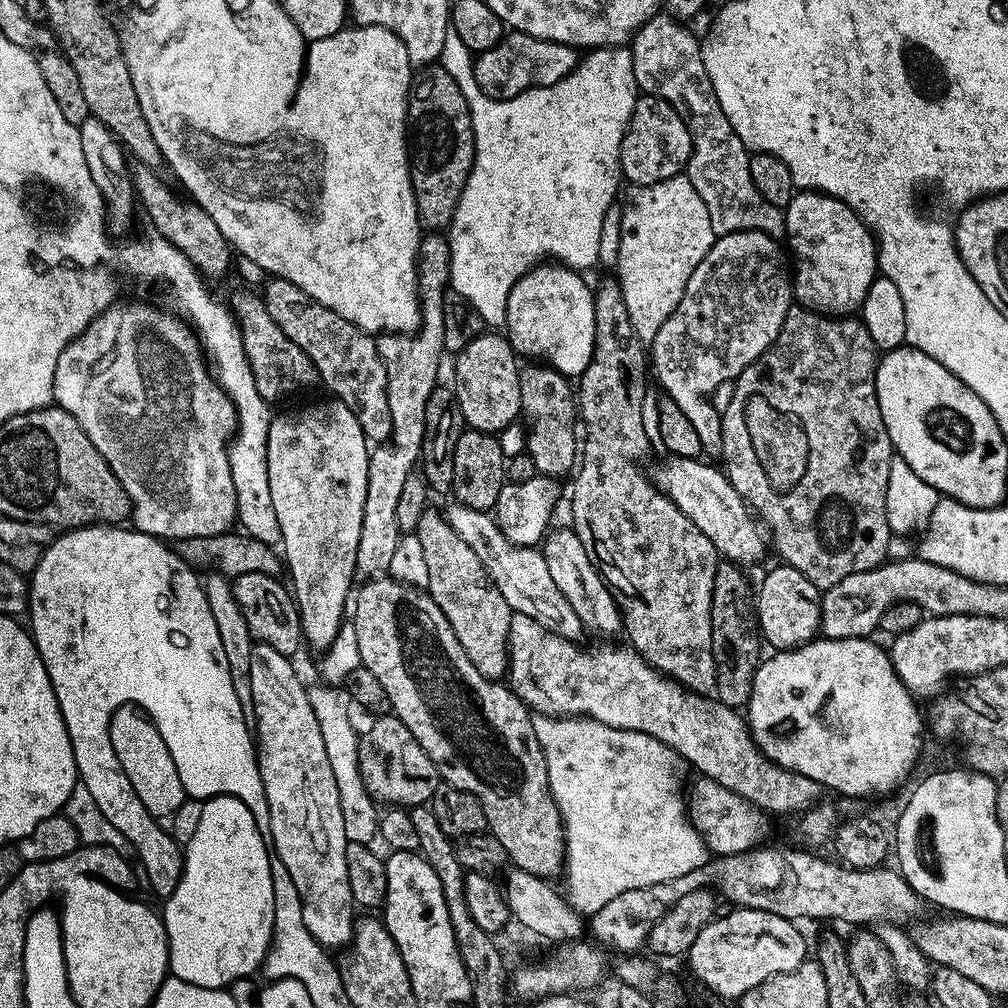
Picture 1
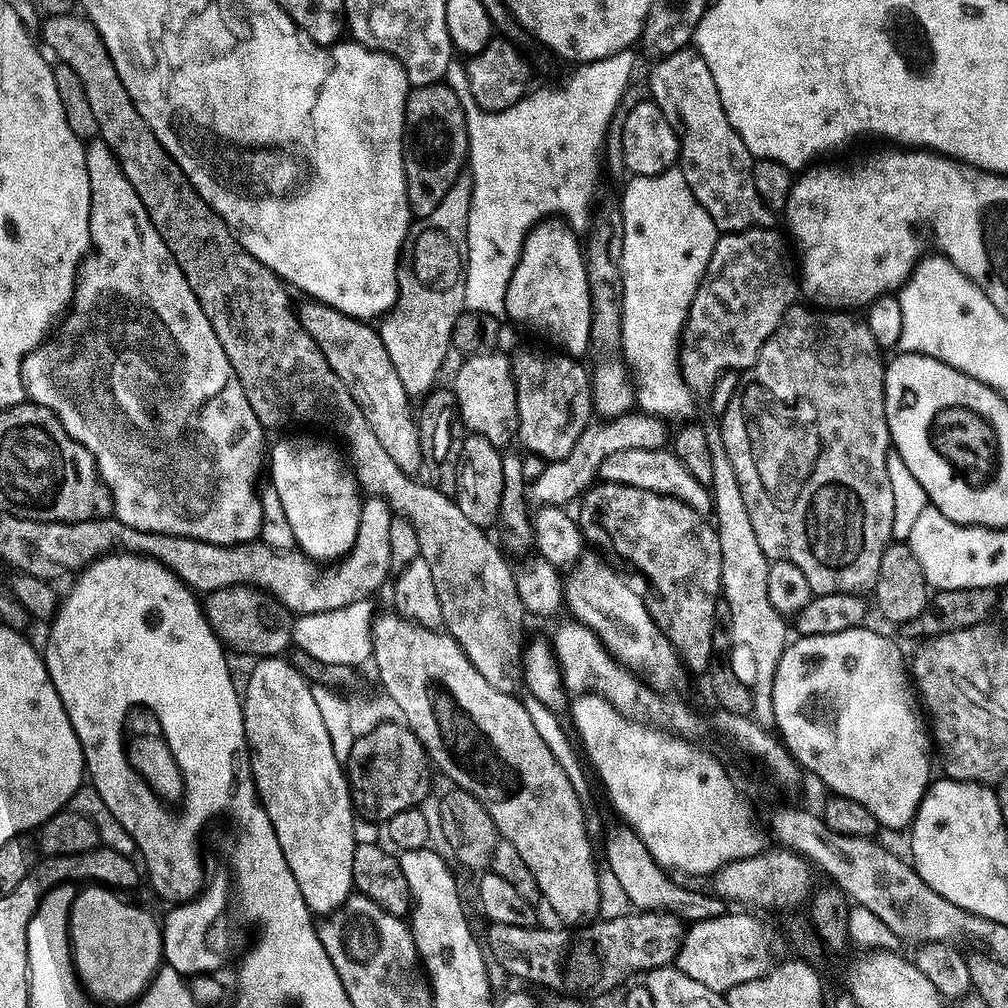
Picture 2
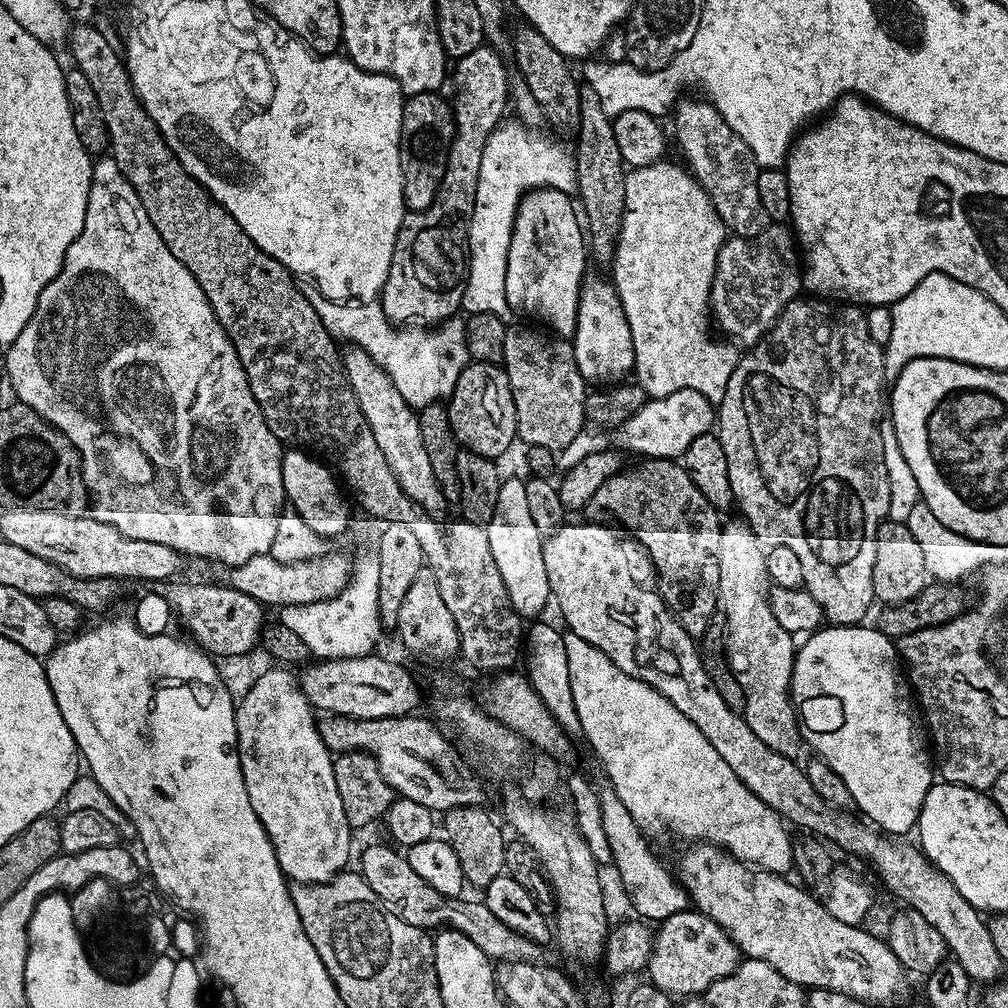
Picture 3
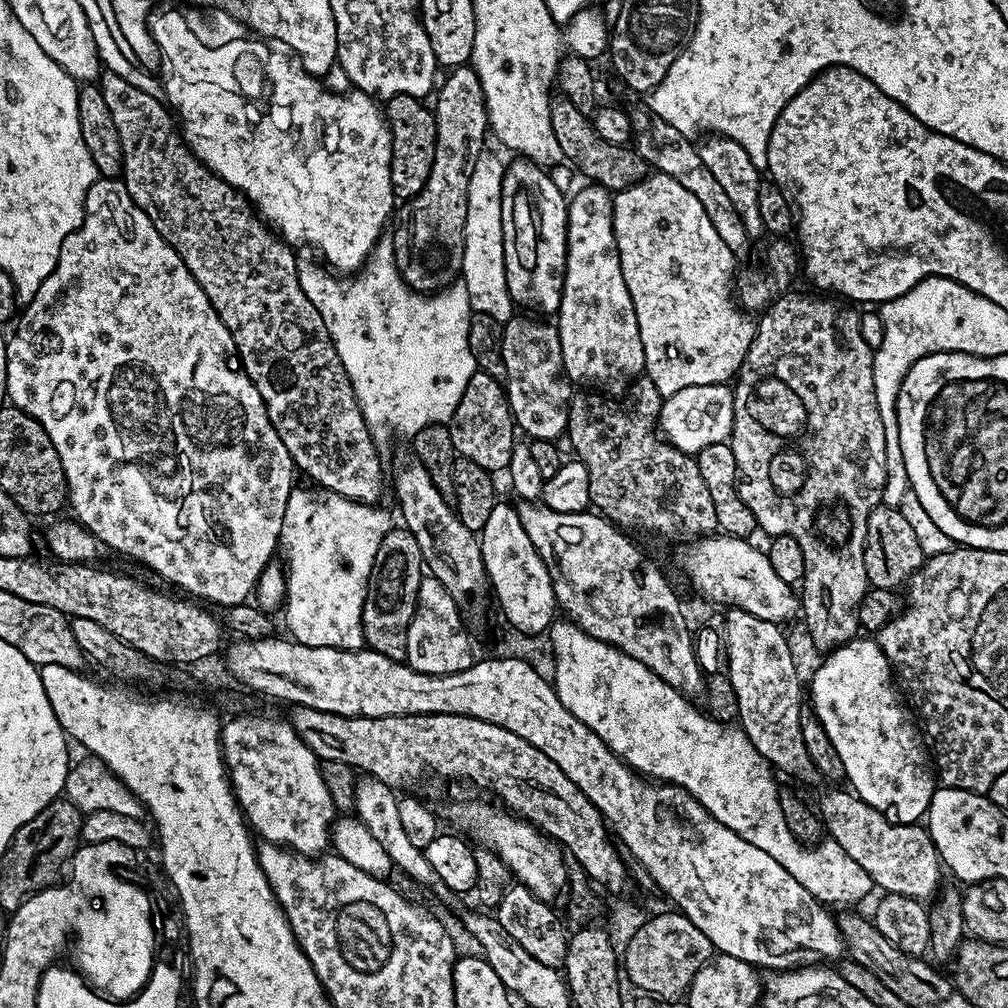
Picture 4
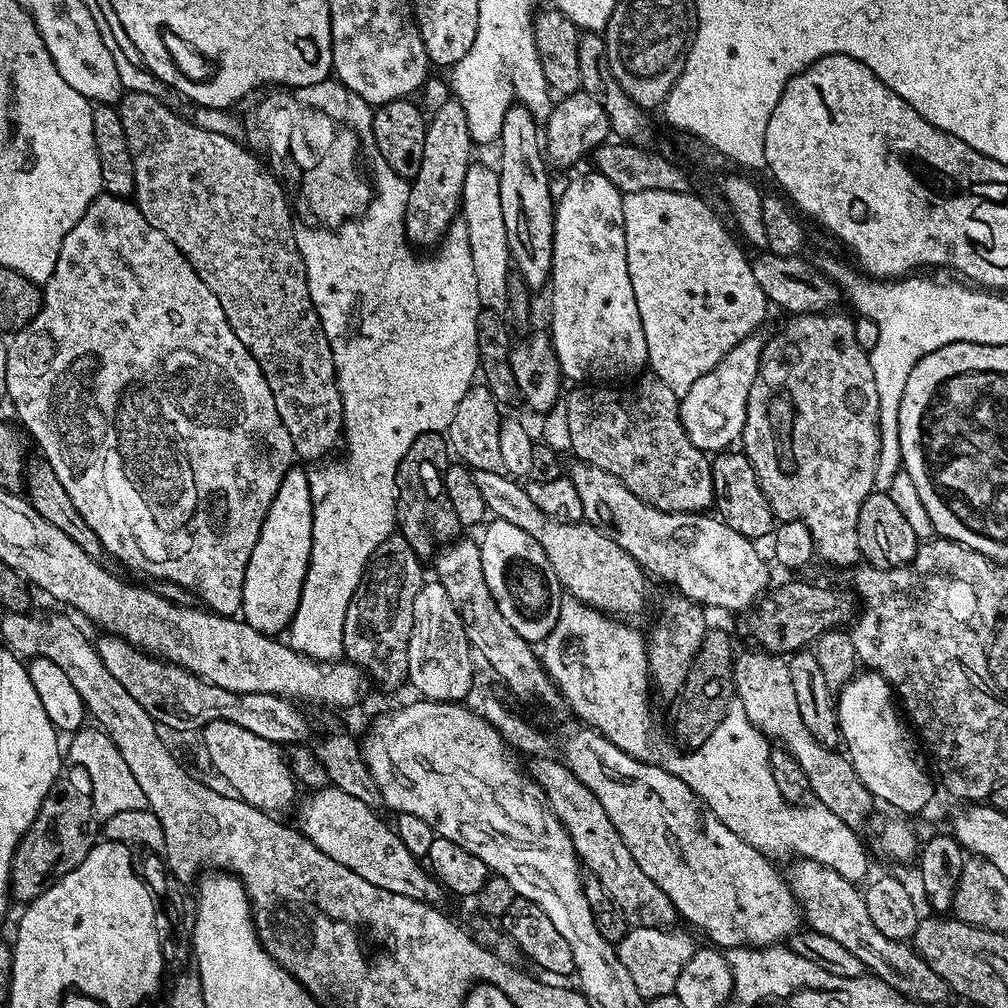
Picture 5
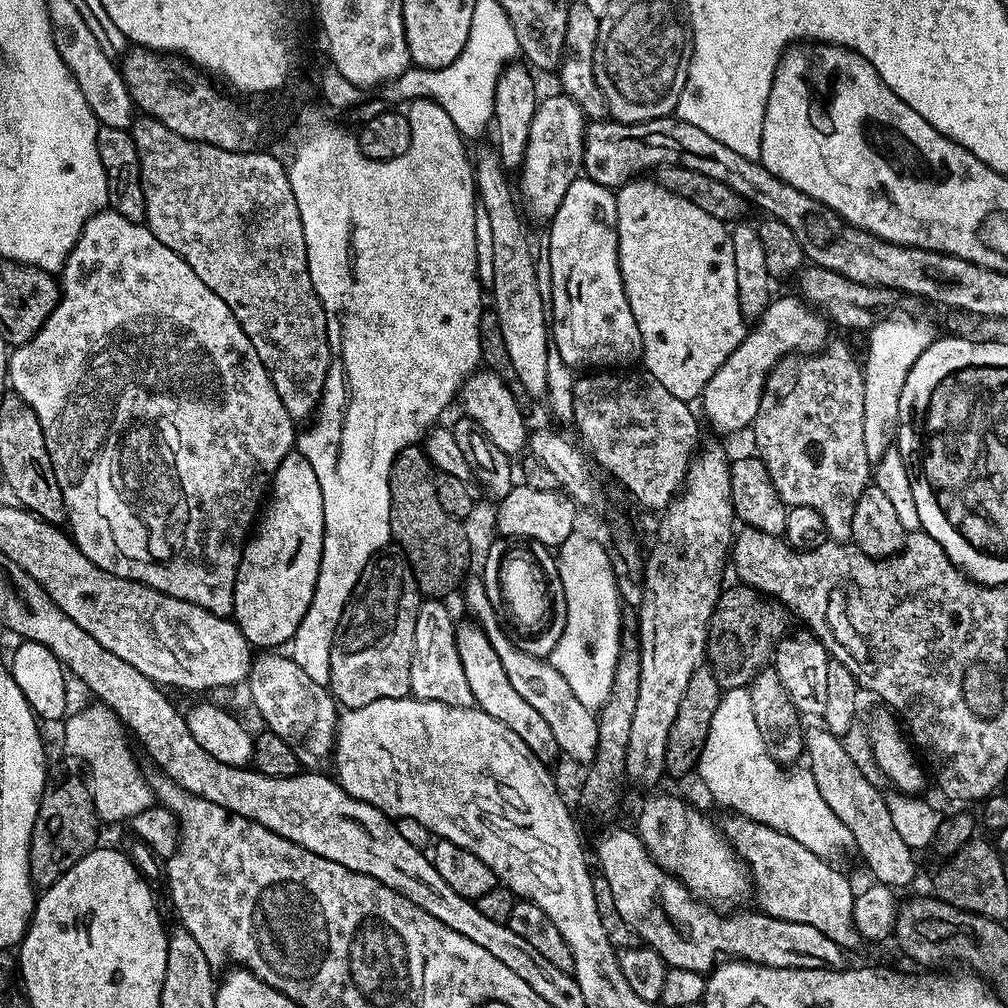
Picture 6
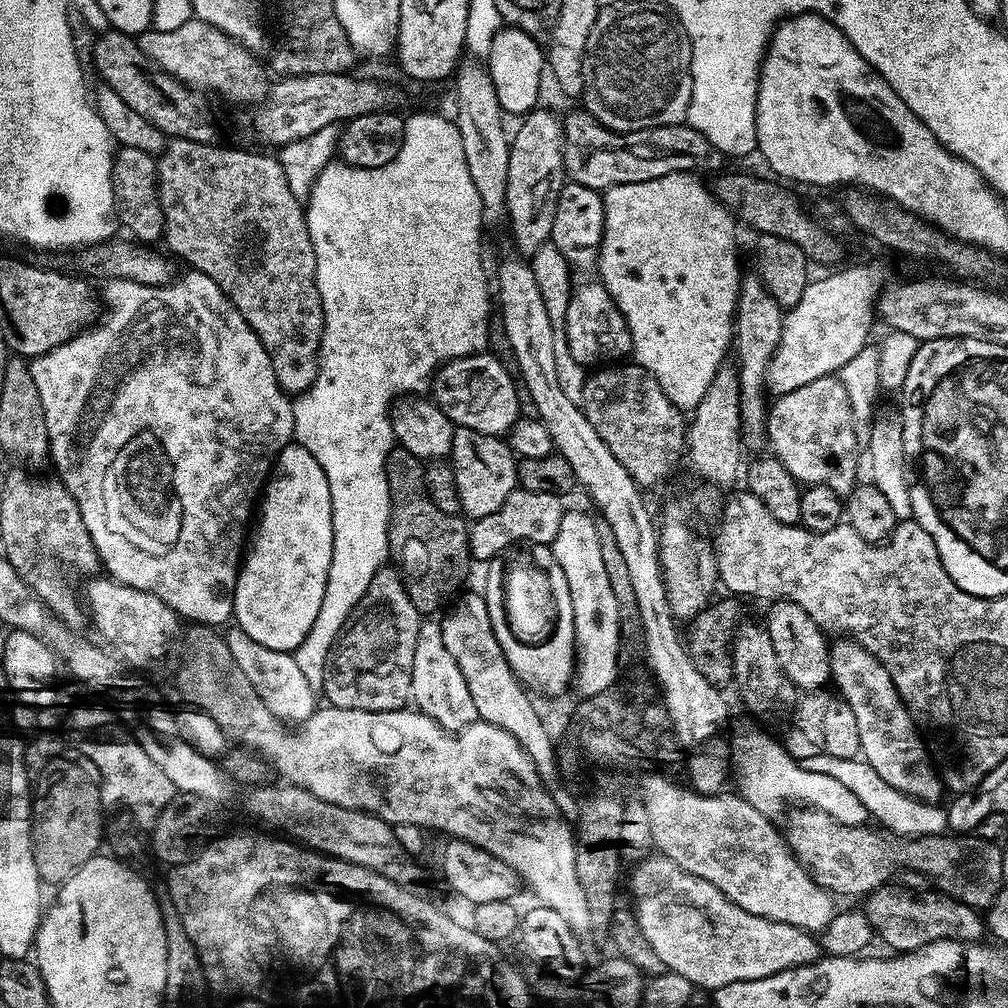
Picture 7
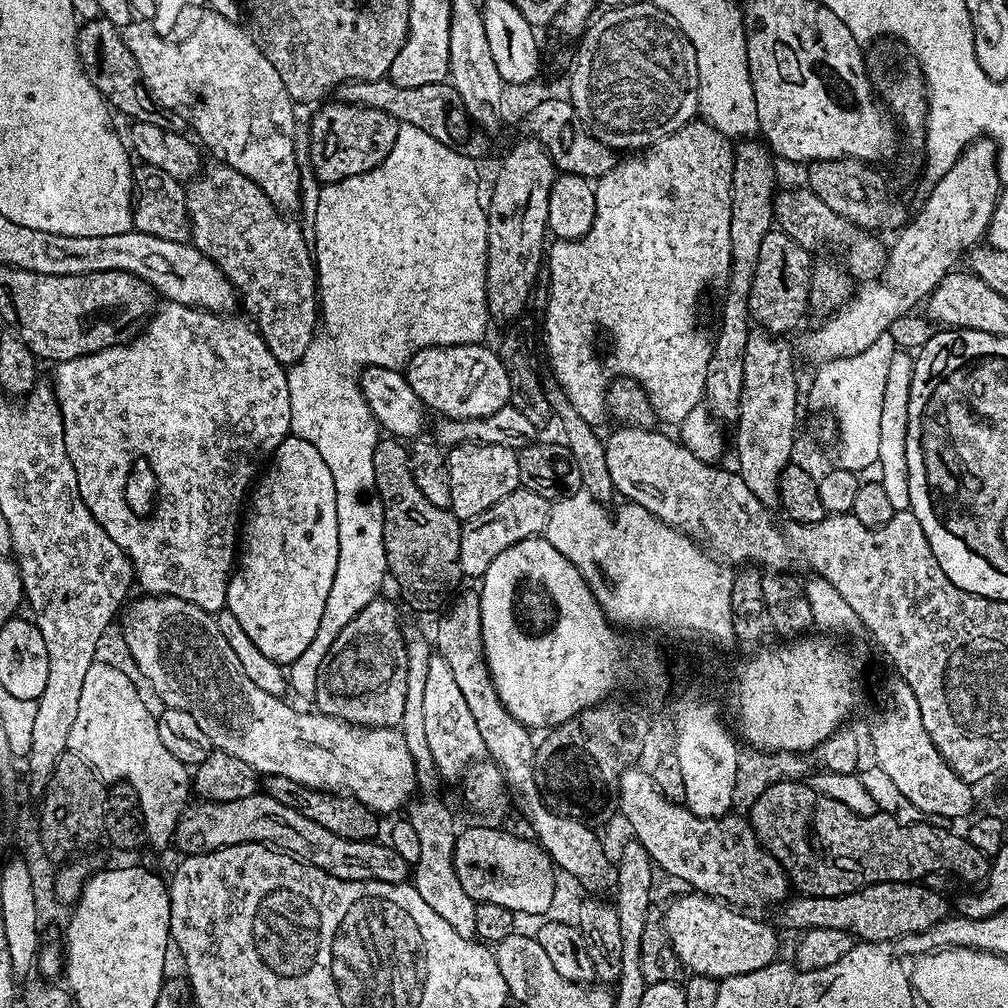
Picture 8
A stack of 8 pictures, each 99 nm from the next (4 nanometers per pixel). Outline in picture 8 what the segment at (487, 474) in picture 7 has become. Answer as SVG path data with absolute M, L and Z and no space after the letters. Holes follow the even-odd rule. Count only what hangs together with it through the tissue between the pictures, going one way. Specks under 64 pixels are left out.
M459 444L456 448L447 449L448 469L450 470L450 502L451 511L457 520L463 522L482 514L482 510L490 510L494 502L506 498L515 488L521 487L518 474L517 449L506 446L486 446L485 444Z

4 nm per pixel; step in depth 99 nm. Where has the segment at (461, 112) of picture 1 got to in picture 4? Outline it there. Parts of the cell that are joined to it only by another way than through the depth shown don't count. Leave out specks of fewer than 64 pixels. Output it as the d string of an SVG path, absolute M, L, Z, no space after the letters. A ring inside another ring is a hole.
M398 94L386 100L386 119L392 135L392 157L390 158L390 182L392 195L397 201L407 202L417 196L430 178L430 166L434 166L434 146L438 138L436 114L424 105L419 96Z

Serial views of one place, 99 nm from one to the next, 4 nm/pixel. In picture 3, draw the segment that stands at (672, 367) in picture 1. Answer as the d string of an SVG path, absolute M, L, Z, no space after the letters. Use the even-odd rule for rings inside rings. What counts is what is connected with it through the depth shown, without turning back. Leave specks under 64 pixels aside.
M770 224L758 233L729 237L719 251L711 288L713 321L733 343L749 348L763 339L785 306L799 297L802 287L800 256L789 227ZM737 518L721 525L718 604L721 617L726 620L724 650L746 696L744 721L770 750L795 759L804 744L791 695L796 641L793 633L778 623L767 600L772 583L766 570L766 556L765 547L746 520Z

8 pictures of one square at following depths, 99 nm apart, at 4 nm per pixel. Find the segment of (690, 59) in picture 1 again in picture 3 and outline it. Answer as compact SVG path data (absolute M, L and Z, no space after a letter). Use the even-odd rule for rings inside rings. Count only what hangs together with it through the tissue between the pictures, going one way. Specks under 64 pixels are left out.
M688 100L675 109L676 140L688 158L690 171L712 199L714 210L722 218L725 229L736 234L753 234L768 227L770 221L766 210L762 210L762 198L758 198L758 174L760 168L754 154L734 130L718 114L711 100ZM684 104L684 105L683 105ZM692 163L692 164L691 164ZM733 228L733 230L732 230Z

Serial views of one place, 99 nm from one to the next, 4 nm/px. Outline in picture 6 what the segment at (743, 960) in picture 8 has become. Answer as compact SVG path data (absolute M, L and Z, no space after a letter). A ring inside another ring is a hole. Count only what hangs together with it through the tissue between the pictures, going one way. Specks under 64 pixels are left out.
M612 828L600 841L596 844L596 860L600 863L598 868L599 875L606 878L606 882L610 886L610 894L614 894L614 906L618 906L618 914L622 914L622 918L626 918L626 922L636 932L637 937L647 947L652 948L656 953L664 959L664 963L669 968L685 968L686 970L694 970L701 974L711 973L718 963L718 958L727 958L730 960L749 960L752 964L765 964L771 968L805 968L806 970L818 970L819 968L832 968L835 972L842 972L846 967L845 949L838 946L838 942L834 942L834 938L826 938L826 934L822 934L822 930L818 930L815 926L806 926L806 922L786 922L779 920L773 916L765 916L763 911L755 910L756 912L740 912L744 910L732 910L729 916L723 916L723 911L717 910L713 905L695 897L689 892L688 887L683 884L676 876L671 876L662 866L658 866L658 862L652 859L652 855L644 849L644 843L640 841L640 837L635 831L624 828Z

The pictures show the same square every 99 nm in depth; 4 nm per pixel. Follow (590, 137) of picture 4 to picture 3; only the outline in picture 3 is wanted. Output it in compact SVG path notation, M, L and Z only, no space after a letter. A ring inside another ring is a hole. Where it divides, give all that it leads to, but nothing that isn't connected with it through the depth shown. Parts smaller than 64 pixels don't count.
M524 22L524 23L521 23L521 25L522 25L521 28L516 28L512 32L512 60L513 61L511 60L511 63L514 65L514 68L515 68L514 63L516 63L516 68L518 71L520 71L519 79L530 90L530 94L534 98L534 102L536 103L539 115L541 117L544 115L545 118L548 119L549 122L552 123L553 126L556 128L564 128L567 126L567 124L575 125L577 123L577 121L579 121L579 118L580 118L580 90L581 90L581 85L578 83L577 73L576 73L576 76L574 73L572 73L573 65L570 63L568 57L563 56L562 54L558 54L558 50L554 50L554 46L550 46L550 42L546 42L546 38L542 38L542 34L538 34L538 30L536 28L532 27L531 24Z

